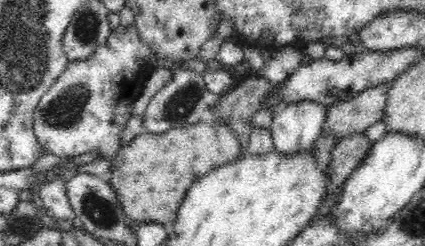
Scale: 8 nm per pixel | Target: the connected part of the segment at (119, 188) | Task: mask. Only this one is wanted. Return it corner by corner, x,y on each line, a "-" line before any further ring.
204,118
184,127
164,133
144,132
119,149
111,158
110,184
123,207
123,213
133,225
157,222
170,225
187,189
204,174
218,166
235,162
242,154
242,146
235,133
216,119

